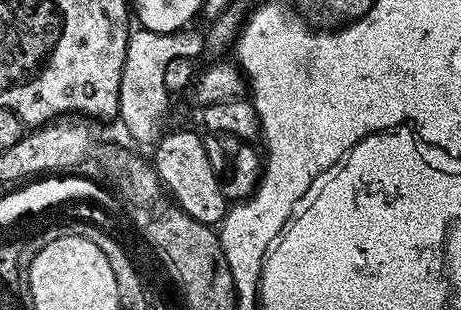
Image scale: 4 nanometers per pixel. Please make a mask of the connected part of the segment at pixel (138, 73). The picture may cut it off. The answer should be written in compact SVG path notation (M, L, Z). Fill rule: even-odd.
M188 25L175 33L155 33L139 26L132 29L125 53L123 76L120 77L118 119L128 134L139 144L154 145L162 135L161 124L167 110L170 111L171 94L165 88L165 69L174 58L196 59L204 48L204 31Z

